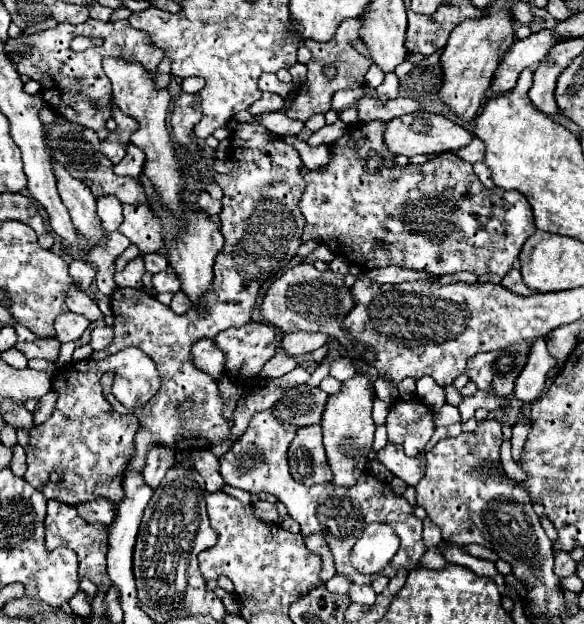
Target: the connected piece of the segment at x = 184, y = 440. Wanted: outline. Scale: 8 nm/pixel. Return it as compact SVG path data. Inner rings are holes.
M240 123L240 127L230 135L230 141L230 157L238 159L240 167L234 173L214 175L216 183L224 191L220 231L224 233L226 243L214 261L212 285L200 303L184 315L176 315L144 289L116 289L112 295L114 343L104 351L92 353L94 359L102 361L120 349L138 347L156 363L160 375L160 391L144 407L128 411L140 419L140 427L136 433L136 455L124 473L142 473L148 447L154 445L172 451L192 451L232 441L234 419L222 415L226 401L220 395L218 383L194 367L192 343L204 337L214 337L230 327L246 325L252 317L262 281L272 273L282 271L282 267L296 257L296 249L302 245L300 237L304 217L298 203L306 185L300 175L302 159L298 151L284 141L272 141L264 127L250 123ZM184 399L194 399L194 407L178 415L176 403Z

